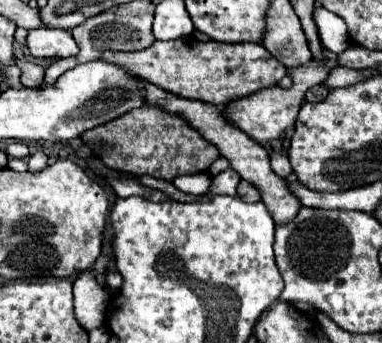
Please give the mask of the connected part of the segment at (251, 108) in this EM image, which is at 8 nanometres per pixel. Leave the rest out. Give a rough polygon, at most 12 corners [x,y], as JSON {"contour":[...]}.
{"contour":[[338,54],[287,69],[292,86],[232,100],[224,116],[266,146],[294,126],[308,88],[322,84]]}

